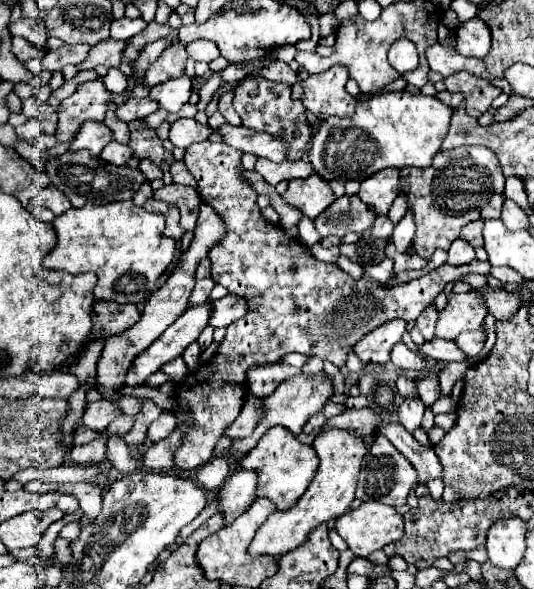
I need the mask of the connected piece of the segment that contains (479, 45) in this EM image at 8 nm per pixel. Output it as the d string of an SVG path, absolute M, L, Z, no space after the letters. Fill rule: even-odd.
M476 16L458 26L456 50L462 56L484 58L490 52L490 40L492 40L492 34L490 34L488 24L484 24L484 20Z

